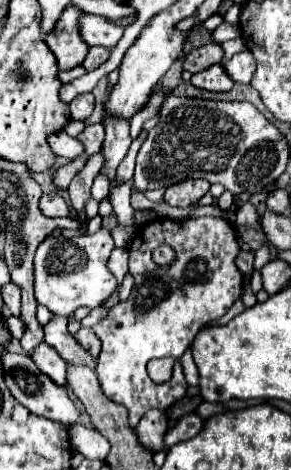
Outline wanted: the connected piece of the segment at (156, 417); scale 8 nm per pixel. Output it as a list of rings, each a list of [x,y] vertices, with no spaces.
[[[149,410],[141,422],[137,424],[137,438],[143,442],[143,448],[149,452],[161,452],[165,448],[165,432],[167,432],[167,416],[161,410]]]

